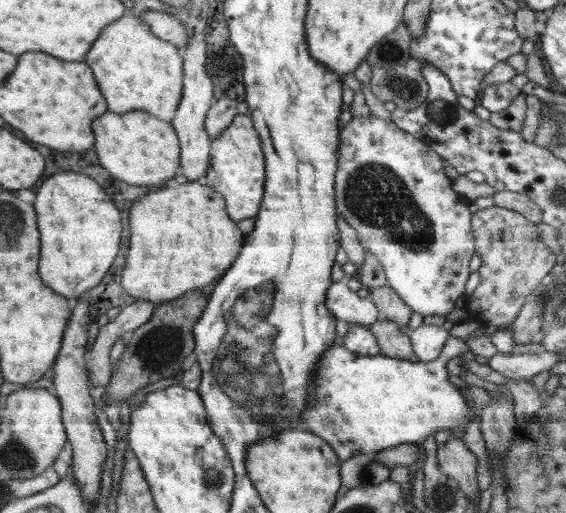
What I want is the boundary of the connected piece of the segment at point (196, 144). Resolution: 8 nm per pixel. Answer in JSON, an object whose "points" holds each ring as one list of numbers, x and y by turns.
{"points":[[189,38,187,47,182,50,184,70,186,71,184,97,170,122,179,135,179,142,182,142,182,168,179,169,179,174,185,176,189,181,197,181,206,176,212,160,210,149,213,140,206,130,206,116,212,108,214,86,209,75,205,72,206,52,207,43,205,39,199,40,199,42,190,42]]}

